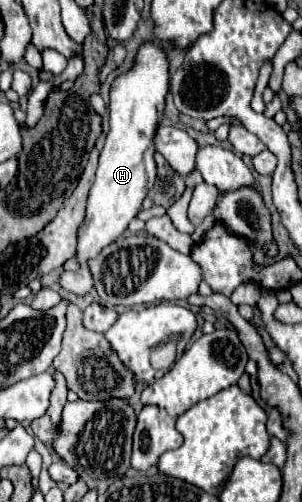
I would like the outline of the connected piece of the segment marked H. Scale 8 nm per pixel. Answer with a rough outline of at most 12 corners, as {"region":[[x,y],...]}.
{"region":[[142,45],[110,89],[110,131],[78,229],[80,267],[156,179],[168,61]]}

